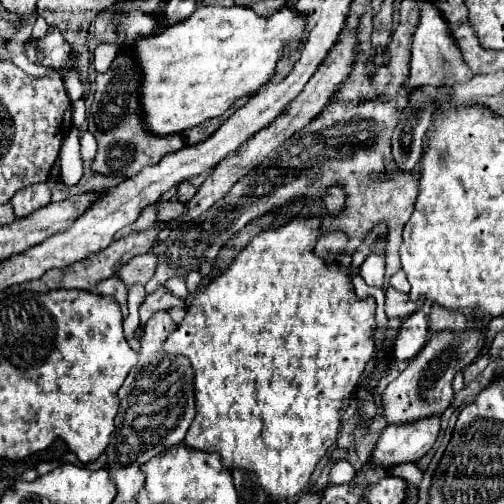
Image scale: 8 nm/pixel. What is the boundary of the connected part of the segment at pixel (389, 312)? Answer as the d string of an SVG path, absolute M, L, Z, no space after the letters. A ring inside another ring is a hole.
M388 288L386 290L386 316L388 318L408 318L410 314L414 314L416 310L424 308L424 300L416 300L412 302L406 294L394 290L394 288Z

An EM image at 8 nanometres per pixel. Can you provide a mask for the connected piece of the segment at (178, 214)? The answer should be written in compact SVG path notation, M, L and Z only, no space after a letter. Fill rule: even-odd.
M160 198L160 208L158 208L158 218L162 220L162 222L172 222L172 220L180 220L184 214L186 214L186 210L188 210L188 206L186 206L186 202L182 204L182 202L174 202L174 200L164 200L164 198Z

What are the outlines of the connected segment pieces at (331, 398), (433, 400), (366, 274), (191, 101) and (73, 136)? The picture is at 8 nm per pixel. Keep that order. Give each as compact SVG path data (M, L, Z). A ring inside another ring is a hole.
M302 218L292 220L286 226L278 230L266 230L252 238L252 242L234 258L230 268L214 278L206 290L198 292L192 300L192 304L186 310L186 318L178 324L178 328L170 334L166 342L166 350L172 354L182 354L190 360L194 368L194 394L196 394L196 418L186 434L186 446L198 448L204 452L218 452L222 456L222 464L226 468L242 468L256 474L260 488L266 492L270 500L286 500L296 496L308 482L310 476L320 462L320 458L328 452L328 448L338 438L338 428L342 420L342 410L346 408L354 388L360 382L360 376L364 374L366 362L374 356L374 342L370 340L370 332L376 326L374 322L374 298L368 296L366 300L360 300L354 294L354 286L350 280L352 270L342 268L340 264L326 266L322 258L314 256L314 244L318 238L318 218Z
M468 326L464 334L454 334L454 332L432 334L426 346L410 360L408 368L394 382L390 382L382 392L380 408L386 422L408 424L408 422L418 422L430 416L444 414L444 410L454 400L452 394L454 374L466 368L472 360L476 360L482 350L484 350L484 336L472 326Z
M368 254L360 266L360 276L368 286L382 286L376 282L384 280L384 254Z
M234 4L230 8L206 6L198 8L186 22L164 26L152 38L134 44L134 56L144 72L142 86L142 112L146 128L154 134L180 134L188 128L202 124L208 118L222 116L238 98L254 96L260 86L268 84L276 74L282 52L288 48L296 52L308 18L290 6L282 6L270 16L258 16L250 6Z
M72 126L66 140L62 142L62 150L60 150L60 178L64 184L72 186L76 184L83 176L83 161L80 156L80 136L84 134L84 128L76 128Z

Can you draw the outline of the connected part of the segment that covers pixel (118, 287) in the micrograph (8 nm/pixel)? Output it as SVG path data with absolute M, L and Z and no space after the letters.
M112 276L112 278L108 278L108 280L102 280L102 282L98 284L98 294L114 298L114 300L120 304L122 316L124 316L124 318L128 316L128 308L126 308L126 286L124 286L124 282L122 282L120 278Z

